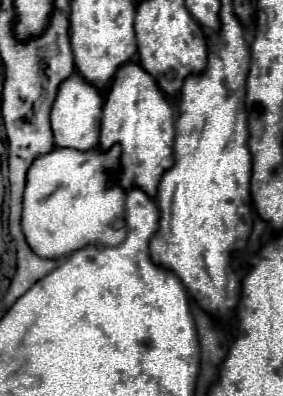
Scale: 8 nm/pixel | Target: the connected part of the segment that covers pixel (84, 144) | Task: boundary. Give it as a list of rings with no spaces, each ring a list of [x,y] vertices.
[[[81,76],[67,78],[57,92],[57,100],[51,110],[51,130],[55,136],[57,148],[75,148],[75,150],[93,150],[99,146],[99,126],[101,126],[101,102],[105,98],[99,90],[87,84]]]

